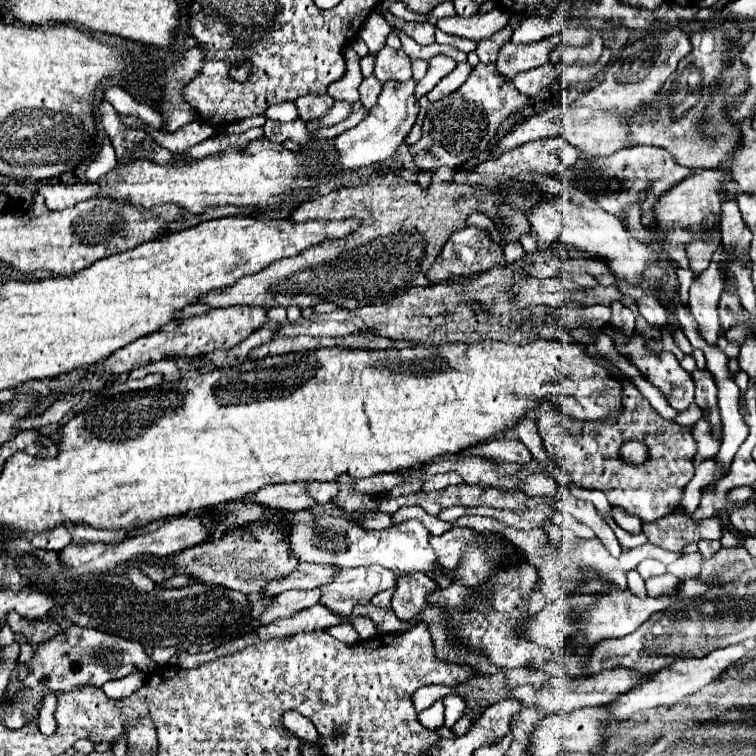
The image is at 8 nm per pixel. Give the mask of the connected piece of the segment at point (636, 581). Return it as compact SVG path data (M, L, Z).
M635 569L627 573L627 585L629 585L629 589L631 589L637 597L645 597L645 595L647 595L647 591L645 591L645 581L643 581L643 577L641 577Z

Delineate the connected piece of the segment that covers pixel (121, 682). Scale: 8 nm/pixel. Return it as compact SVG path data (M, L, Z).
M131 673L131 677L125 679L117 679L117 681L109 681L105 683L101 689L105 691L107 697L111 699L125 699L131 693L135 693L137 689L141 689L145 683L145 675L143 673Z

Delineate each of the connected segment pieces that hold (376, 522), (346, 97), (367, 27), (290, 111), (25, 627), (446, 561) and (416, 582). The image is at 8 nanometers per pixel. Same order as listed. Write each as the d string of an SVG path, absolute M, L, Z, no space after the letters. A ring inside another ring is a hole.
M375 512L375 515L367 517L365 527L369 527L369 529L385 529L385 527L393 527L395 523L393 523L391 519L393 519L393 517L387 515L387 513Z
M351 45L345 49L345 61L347 61L347 77L343 81L335 81L331 89L327 91L335 101L347 101L355 105L359 101L359 85L363 81L361 69L359 69L359 57L353 53Z
M373 11L367 17L367 21L363 23L363 27L359 31L359 37L365 39L365 43L369 47L369 53L375 53L375 51L385 47L385 39L387 39L389 33L391 33L389 23L377 11Z
M277 103L265 111L265 117L277 119L277 121L293 121L293 119L297 119L295 103Z
M17 613L7 615L7 625L13 629L13 633L21 633L21 635L31 640L34 645L55 637L57 631L61 631L59 623L55 621L23 619Z
M459 527L441 537L431 537L431 547L435 549L435 555L439 557L439 561L443 561L443 565L455 565L455 561L459 559L459 549L463 549L463 545L471 541L471 537L475 537L473 529Z
M423 573L401 575L399 587L391 599L391 607L399 621L411 623L411 619L427 607L427 597L435 593L435 589L439 589L439 585L431 577L423 577Z

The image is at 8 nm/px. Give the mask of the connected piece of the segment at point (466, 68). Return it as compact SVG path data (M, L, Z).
M459 63L449 75L445 75L445 77L427 93L429 101L431 101L431 103L433 103L433 101L439 101L439 99L451 95L453 91L457 91L457 89L467 81L467 77L471 75L471 71L473 71L473 69L471 69L469 63Z

